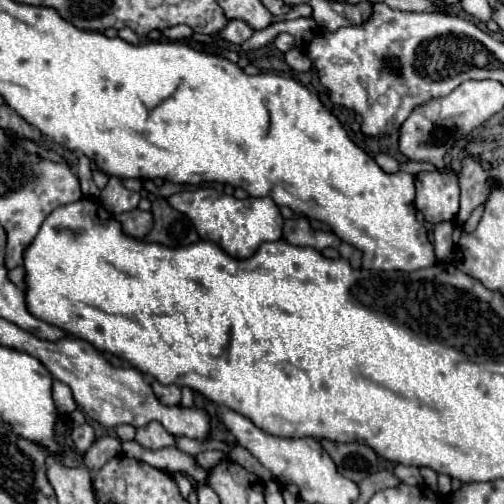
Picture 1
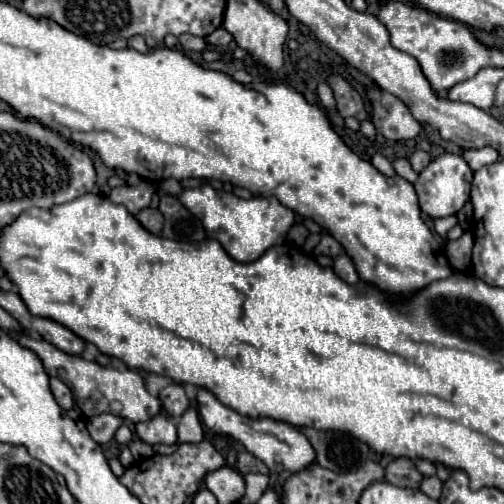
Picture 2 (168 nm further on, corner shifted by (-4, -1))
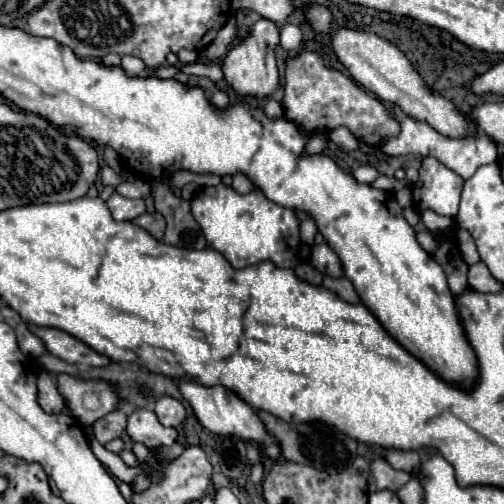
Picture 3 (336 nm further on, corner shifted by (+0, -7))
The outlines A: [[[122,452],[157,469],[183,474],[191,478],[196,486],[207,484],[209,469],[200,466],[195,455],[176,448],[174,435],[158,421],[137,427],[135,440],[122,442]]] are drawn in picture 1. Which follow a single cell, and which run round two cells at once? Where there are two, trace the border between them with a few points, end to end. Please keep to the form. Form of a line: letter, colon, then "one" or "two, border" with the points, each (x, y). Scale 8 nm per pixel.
A: two, border (134, 440), (146, 448), (174, 447)

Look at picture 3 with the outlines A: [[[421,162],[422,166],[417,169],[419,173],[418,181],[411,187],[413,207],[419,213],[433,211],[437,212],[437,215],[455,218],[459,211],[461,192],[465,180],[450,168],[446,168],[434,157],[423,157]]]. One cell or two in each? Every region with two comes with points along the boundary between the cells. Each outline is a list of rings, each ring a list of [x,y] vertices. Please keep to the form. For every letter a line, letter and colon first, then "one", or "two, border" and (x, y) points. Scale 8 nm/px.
A: one

